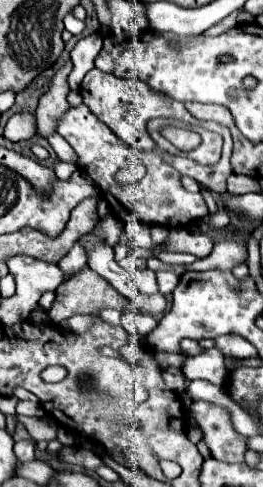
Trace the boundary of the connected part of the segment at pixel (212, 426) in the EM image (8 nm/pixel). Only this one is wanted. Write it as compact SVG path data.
M195 401L189 411L193 419L205 433L205 443L211 449L213 457L229 463L243 463L243 455L247 451L245 437L235 433L229 421L229 413L213 403Z

